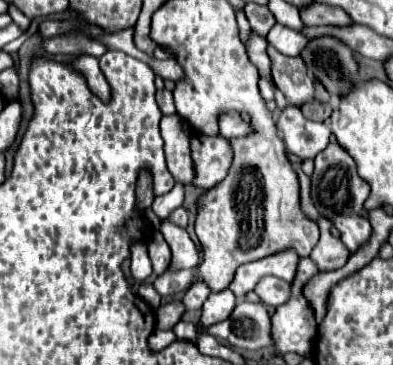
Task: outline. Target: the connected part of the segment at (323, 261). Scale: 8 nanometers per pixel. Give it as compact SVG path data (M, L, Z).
M319 217L317 223L319 223L319 229L321 229L321 239L315 245L315 249L311 251L311 259L315 261L319 271L341 269L349 259L349 251L345 251L345 245L329 233L329 229L333 225L331 219Z

